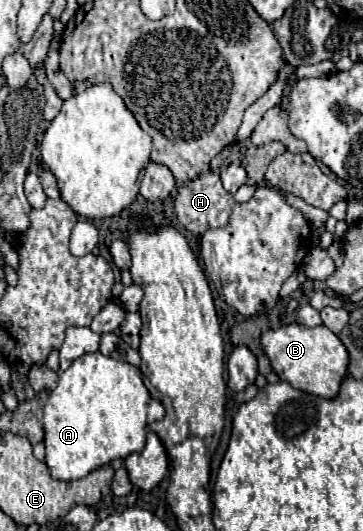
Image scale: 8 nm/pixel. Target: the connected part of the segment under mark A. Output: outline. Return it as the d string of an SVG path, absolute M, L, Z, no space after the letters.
M100 351L78 357L60 373L58 385L44 405L46 465L52 479L82 479L112 459L140 453L146 443L146 427L162 417L164 407L144 387L140 369L104 357Z

